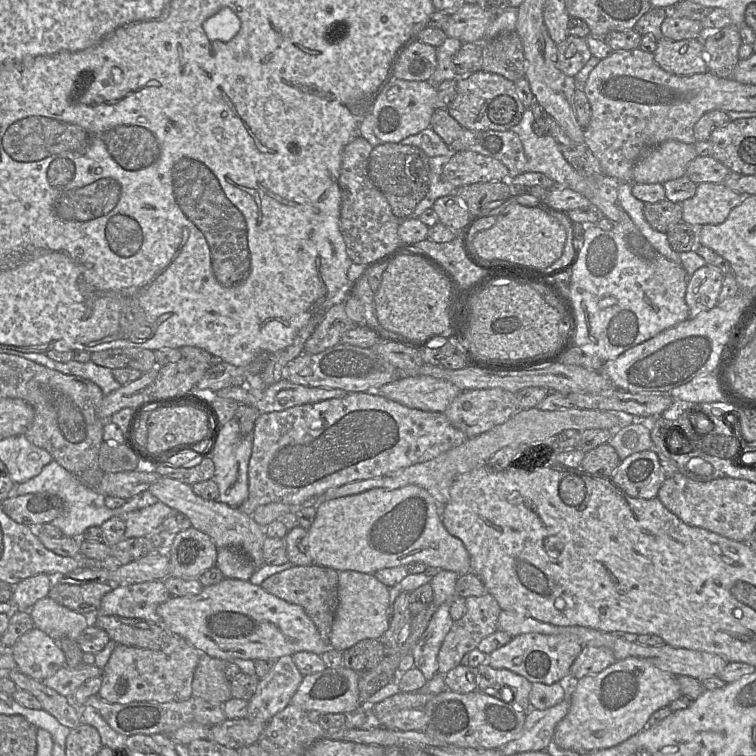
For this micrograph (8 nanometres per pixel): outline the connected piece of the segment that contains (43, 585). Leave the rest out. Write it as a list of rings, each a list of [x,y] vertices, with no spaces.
[[[46,574],[26,578],[13,586],[10,602],[18,611],[29,611],[39,599],[48,596],[53,584],[54,577]]]

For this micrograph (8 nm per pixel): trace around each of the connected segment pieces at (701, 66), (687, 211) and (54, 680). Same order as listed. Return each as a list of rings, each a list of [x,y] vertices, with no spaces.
[[[703,39],[657,40],[653,52],[655,62],[666,72],[690,76],[708,71],[703,60]]]
[[[699,183],[695,195],[681,203],[682,222],[692,225],[720,224],[744,197],[724,183]]]
[[[82,663],[76,668],[63,667],[44,682],[48,687],[65,697],[72,697],[75,691],[88,679],[102,676],[103,669],[96,665]]]

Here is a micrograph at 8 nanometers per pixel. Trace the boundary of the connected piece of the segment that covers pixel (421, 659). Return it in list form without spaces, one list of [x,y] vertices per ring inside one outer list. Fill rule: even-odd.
[[[447,600],[438,607],[413,647],[414,667],[424,674],[427,681],[438,673],[438,653],[454,622],[450,615],[452,603],[453,601]]]

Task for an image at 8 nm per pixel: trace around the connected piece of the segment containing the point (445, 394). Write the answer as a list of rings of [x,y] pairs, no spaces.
[[[431,376],[400,377],[377,393],[411,409],[444,413],[462,391],[449,381]]]

